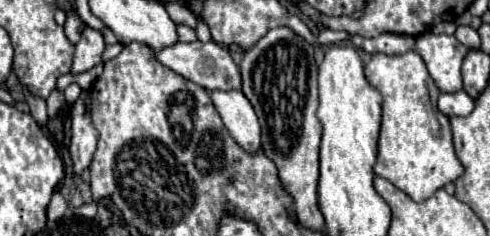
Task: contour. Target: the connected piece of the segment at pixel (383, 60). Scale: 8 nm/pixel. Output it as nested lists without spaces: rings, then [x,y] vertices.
[[[413,50],[401,56],[373,54],[365,66],[365,76],[369,84],[383,96],[379,154],[373,168],[375,174],[395,184],[415,202],[427,200],[435,190],[463,176],[465,168],[455,156],[449,118],[431,104],[431,76],[423,58]]]

